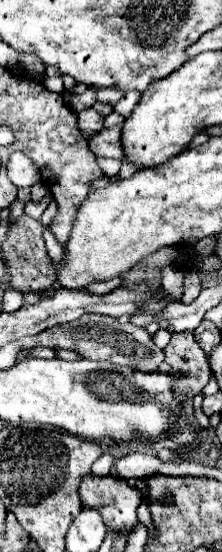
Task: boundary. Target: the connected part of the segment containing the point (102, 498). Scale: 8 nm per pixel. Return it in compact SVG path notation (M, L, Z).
M84 476L80 484L80 500L84 508L94 508L102 514L108 530L130 534L136 528L136 508L140 492L116 476Z

